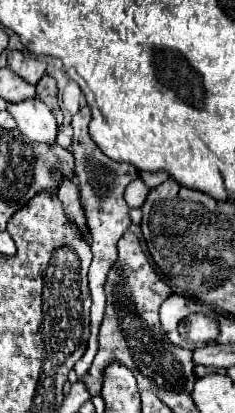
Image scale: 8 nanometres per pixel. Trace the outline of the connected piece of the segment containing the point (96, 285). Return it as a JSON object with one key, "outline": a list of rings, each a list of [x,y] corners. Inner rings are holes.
{"outline":[[[89,106],[81,108],[73,120],[71,126],[75,130],[73,134],[73,144],[71,144],[71,152],[75,156],[75,178],[79,182],[79,198],[81,198],[81,206],[85,210],[85,218],[87,218],[87,230],[91,236],[91,252],[93,252],[93,262],[89,268],[89,290],[91,290],[91,298],[93,298],[93,306],[91,306],[91,338],[89,338],[89,346],[85,356],[75,364],[75,372],[81,376],[89,370],[93,358],[95,358],[95,350],[97,350],[97,330],[99,330],[99,322],[103,318],[103,310],[105,310],[105,294],[103,294],[103,282],[107,276],[107,270],[111,268],[111,262],[115,262],[117,256],[117,242],[119,238],[127,232],[127,226],[131,224],[129,216],[127,216],[127,202],[123,198],[125,188],[129,182],[133,182],[139,172],[131,166],[131,164],[123,164],[123,162],[115,162],[111,158],[107,158],[97,146],[95,142],[89,138],[89,126],[91,122],[91,110]]]}

